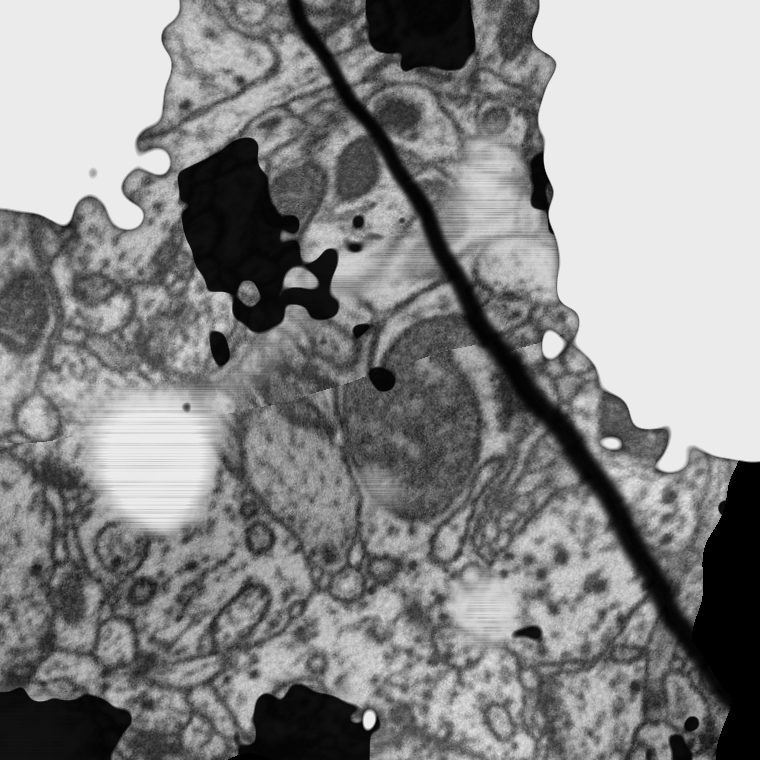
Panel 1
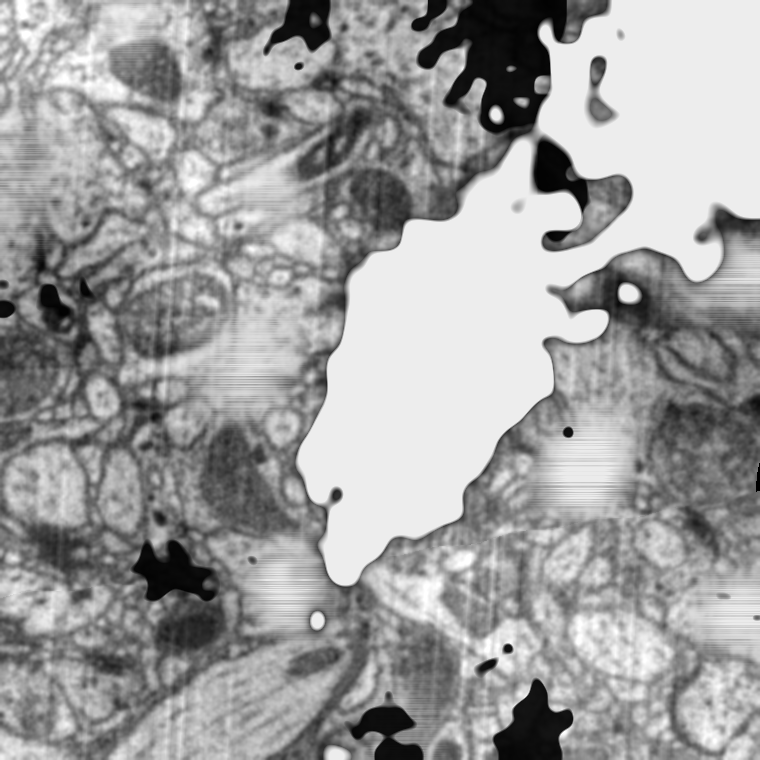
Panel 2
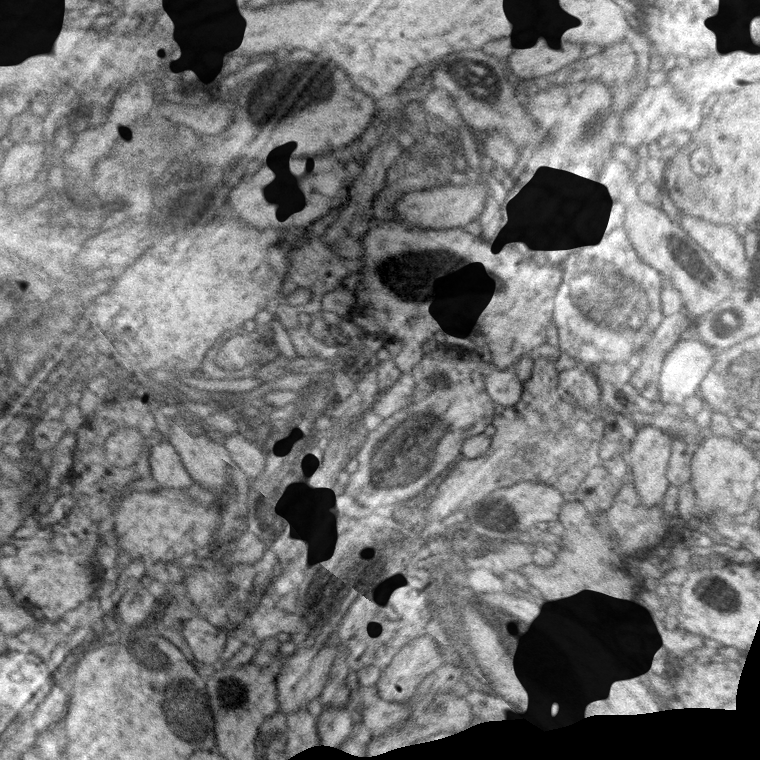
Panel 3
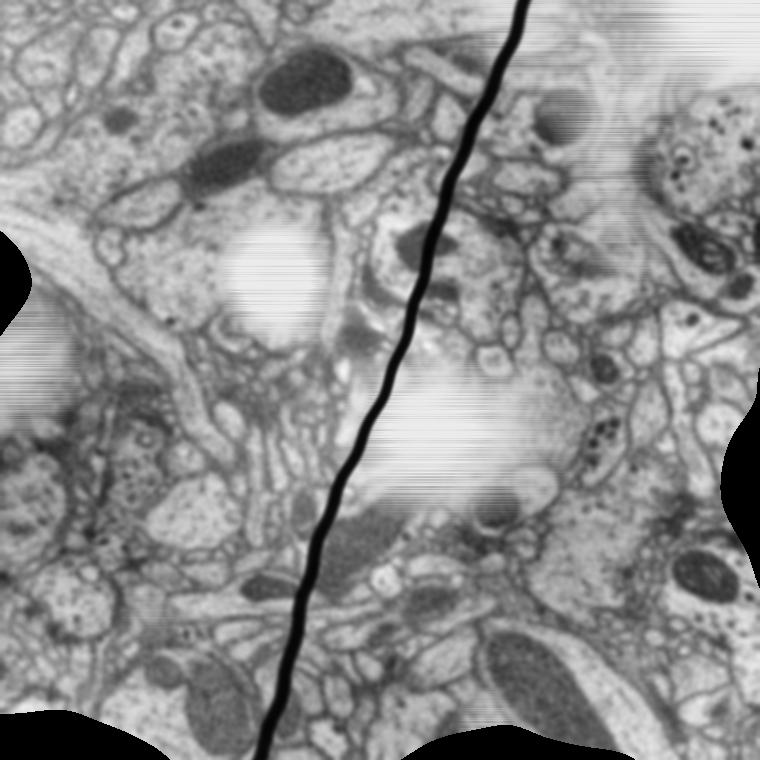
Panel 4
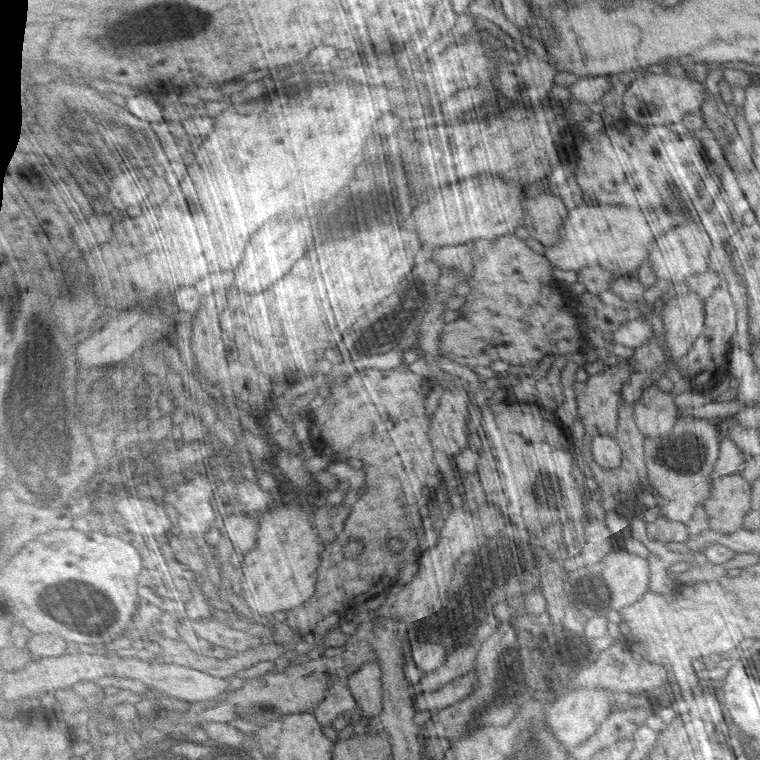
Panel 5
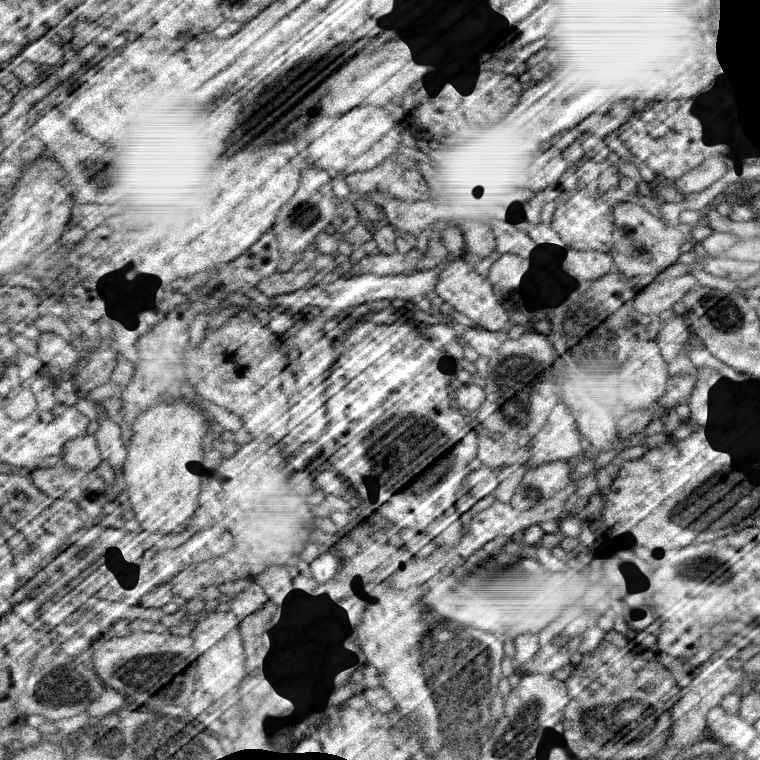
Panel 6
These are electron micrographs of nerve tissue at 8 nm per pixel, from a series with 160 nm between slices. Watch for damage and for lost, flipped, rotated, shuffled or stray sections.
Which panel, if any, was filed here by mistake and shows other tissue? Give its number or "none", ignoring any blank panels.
1

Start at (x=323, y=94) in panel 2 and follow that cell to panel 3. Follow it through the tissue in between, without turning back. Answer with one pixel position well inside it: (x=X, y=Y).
(x=542, y=57)

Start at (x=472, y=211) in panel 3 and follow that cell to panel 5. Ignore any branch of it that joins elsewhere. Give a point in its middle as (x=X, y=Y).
(x=618, y=238)

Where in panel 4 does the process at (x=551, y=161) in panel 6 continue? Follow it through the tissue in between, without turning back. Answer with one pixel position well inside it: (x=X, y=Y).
(x=517, y=177)

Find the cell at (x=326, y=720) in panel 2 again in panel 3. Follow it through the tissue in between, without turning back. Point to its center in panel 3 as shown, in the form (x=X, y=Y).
(x=371, y=643)

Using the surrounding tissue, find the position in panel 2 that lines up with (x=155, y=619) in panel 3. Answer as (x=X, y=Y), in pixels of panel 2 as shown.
(x=600, y=718)

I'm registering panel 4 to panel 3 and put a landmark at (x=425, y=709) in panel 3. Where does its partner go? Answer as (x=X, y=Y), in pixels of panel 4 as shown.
(x=426, y=732)

